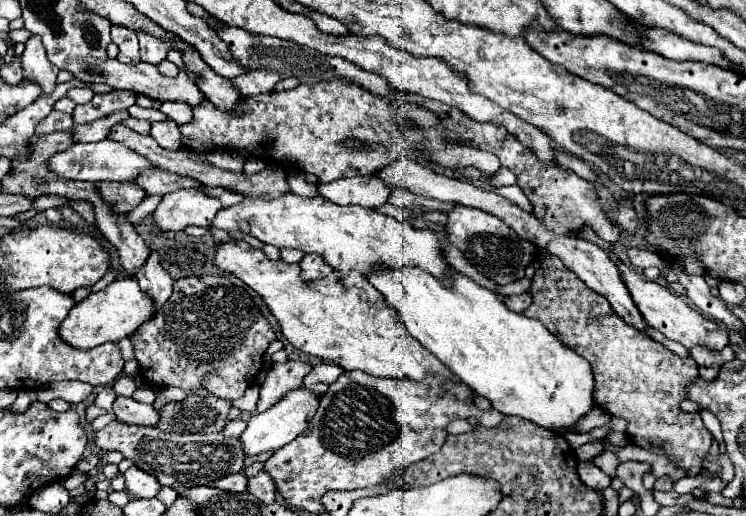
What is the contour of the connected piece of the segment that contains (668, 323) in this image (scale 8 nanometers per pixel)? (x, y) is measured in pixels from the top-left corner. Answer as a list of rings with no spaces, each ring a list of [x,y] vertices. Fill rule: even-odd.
[[[612,253],[612,259],[618,263],[620,271],[622,271],[622,277],[624,277],[624,283],[636,303],[636,307],[640,309],[642,317],[646,319],[646,323],[650,327],[654,327],[656,331],[660,331],[666,339],[672,339],[672,341],[678,341],[682,343],[686,349],[692,349],[696,345],[702,345],[706,349],[712,349],[712,351],[722,351],[726,345],[728,345],[728,333],[724,327],[720,327],[714,319],[708,319],[704,315],[700,315],[696,309],[692,309],[680,295],[674,295],[672,291],[668,291],[664,285],[660,283],[654,283],[654,281],[648,281],[644,277],[640,277],[638,273],[634,273],[630,267],[626,267],[614,253]]]

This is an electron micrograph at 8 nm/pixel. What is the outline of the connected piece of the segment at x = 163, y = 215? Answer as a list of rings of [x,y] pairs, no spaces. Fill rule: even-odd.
[[[180,189],[164,195],[152,217],[162,231],[184,231],[188,225],[208,227],[218,209],[222,203],[202,189]]]

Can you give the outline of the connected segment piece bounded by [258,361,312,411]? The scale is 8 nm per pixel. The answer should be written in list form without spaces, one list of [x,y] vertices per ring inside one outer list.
[[[284,361],[274,363],[266,375],[266,381],[260,385],[260,401],[258,411],[270,409],[280,397],[284,397],[290,389],[302,385],[302,379],[312,371],[310,363],[302,361]]]

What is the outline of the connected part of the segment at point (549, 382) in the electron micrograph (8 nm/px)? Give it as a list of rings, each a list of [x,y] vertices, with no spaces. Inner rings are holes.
[[[418,267],[376,271],[368,281],[386,297],[412,333],[476,395],[486,397],[502,415],[518,415],[544,429],[566,433],[594,407],[590,363],[556,339],[540,321],[510,311],[502,299],[452,269],[454,287],[446,289]]]

